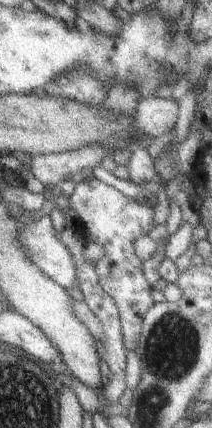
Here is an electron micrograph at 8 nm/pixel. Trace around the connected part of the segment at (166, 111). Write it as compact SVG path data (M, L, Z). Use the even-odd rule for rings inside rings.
M142 97L133 115L133 138L135 132L145 136L161 136L175 126L177 102L173 99Z

